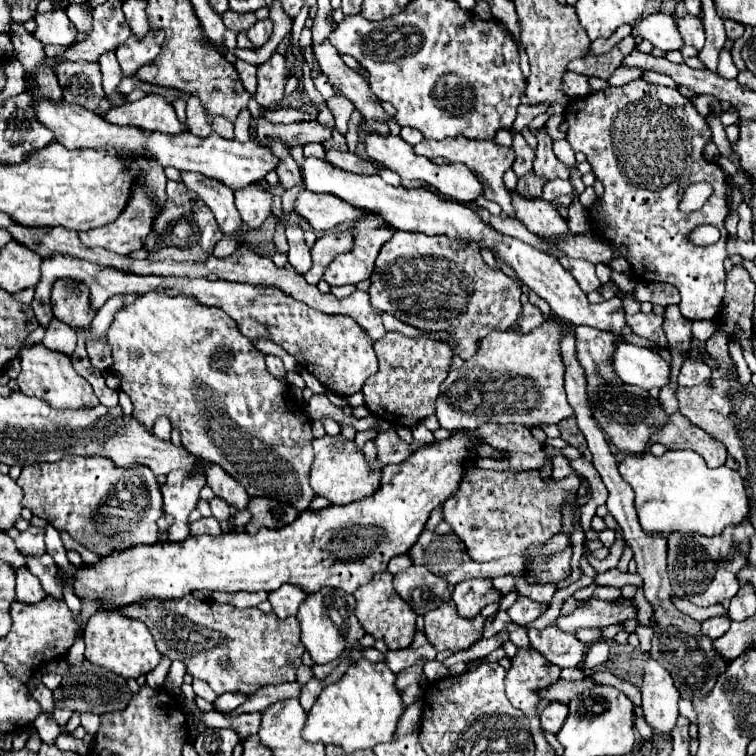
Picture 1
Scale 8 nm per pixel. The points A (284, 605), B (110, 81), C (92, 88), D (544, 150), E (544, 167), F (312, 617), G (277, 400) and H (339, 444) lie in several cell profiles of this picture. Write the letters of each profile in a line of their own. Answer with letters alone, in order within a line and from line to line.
A
B
C
D E
F
G
H

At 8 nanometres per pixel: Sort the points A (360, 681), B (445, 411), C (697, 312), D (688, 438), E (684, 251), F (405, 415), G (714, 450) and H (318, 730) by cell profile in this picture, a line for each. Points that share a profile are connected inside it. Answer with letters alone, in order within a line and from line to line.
A H
B
C E
D G
F

